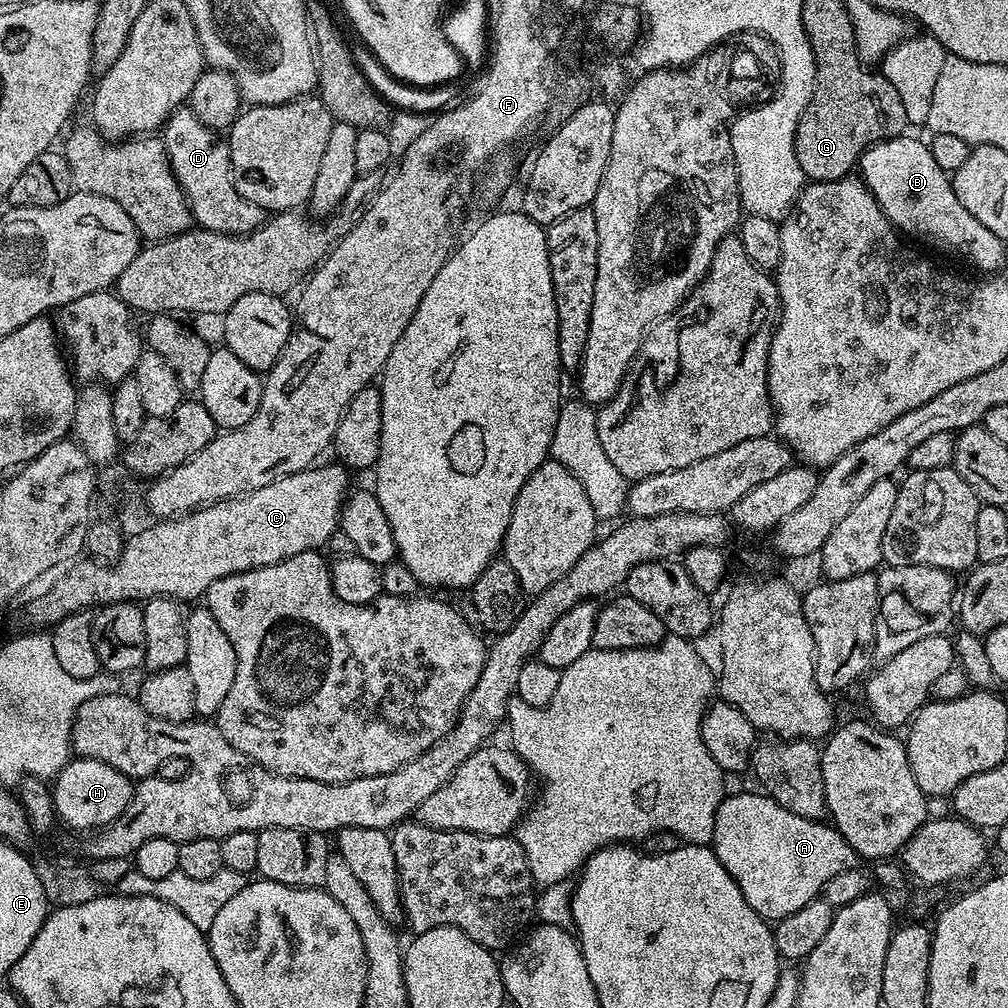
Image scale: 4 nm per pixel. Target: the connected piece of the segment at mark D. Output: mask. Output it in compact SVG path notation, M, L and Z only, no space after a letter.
M184 106L173 112L168 123L162 129L162 139L164 141L164 151L168 153L168 160L172 163L172 173L176 175L176 180L180 188L184 191L184 197L188 199L188 206L192 209L193 221L199 227L209 228L212 232L221 232L227 236L247 236L255 228L261 228L266 219L266 213L262 206L254 206L232 184L231 175L226 171L228 164L228 142L227 139L217 129L207 128L193 114L192 109Z

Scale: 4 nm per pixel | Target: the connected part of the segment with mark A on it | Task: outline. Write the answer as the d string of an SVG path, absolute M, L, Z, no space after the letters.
M731 793L725 797L715 814L711 847L738 882L750 908L775 922L817 899L826 882L855 865L856 855L833 825L802 818L771 796L757 793Z

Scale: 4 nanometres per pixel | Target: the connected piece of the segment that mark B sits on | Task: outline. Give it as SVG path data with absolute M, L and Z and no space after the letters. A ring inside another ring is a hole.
M911 134L896 136L893 140L883 140L881 144L876 144L872 148L867 148L864 155L860 157L858 165L858 175L869 190L874 194L881 210L886 214L892 227L899 230L905 237L917 236L920 240L925 240L928 244L933 244L936 248L941 248L944 252L949 252L952 256L957 256L960 260L965 260L968 264L973 264L976 268L981 268L981 273L996 274L1004 264L1005 241L994 234L994 230L986 230L962 202L958 202L958 194L954 194L954 186L949 173L934 162L934 154L927 143L915 140Z

